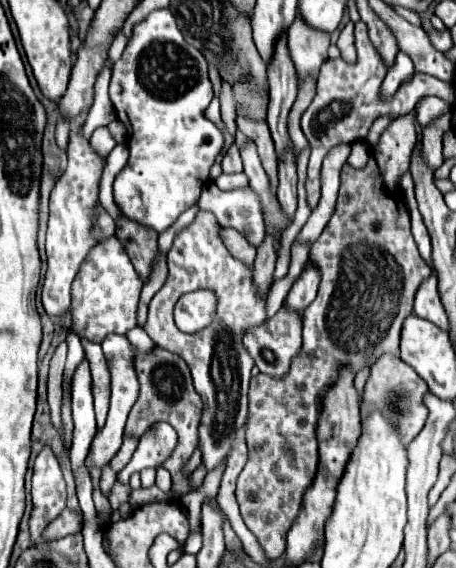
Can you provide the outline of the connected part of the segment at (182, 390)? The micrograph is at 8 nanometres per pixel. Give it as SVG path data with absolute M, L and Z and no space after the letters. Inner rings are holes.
M160 347L152 349L150 353L136 351L134 367L136 367L138 381L140 381L140 397L130 411L130 419L126 423L126 433L134 435L134 437L142 437L146 433L146 429L158 421L166 421L176 429L178 447L162 467L166 467L172 475L172 491L178 497L182 497L182 495L194 491L190 485L190 475L186 471L182 471L182 467L192 457L192 451L198 447L198 425L200 425L200 415L202 415L202 399L198 397L198 393L192 385L188 365L170 351L164 351ZM188 391L190 391L190 397L188 397ZM188 401L190 401L190 411L188 411Z

